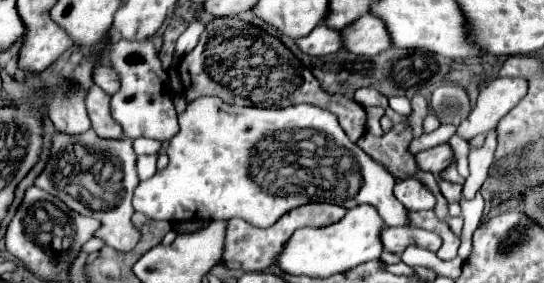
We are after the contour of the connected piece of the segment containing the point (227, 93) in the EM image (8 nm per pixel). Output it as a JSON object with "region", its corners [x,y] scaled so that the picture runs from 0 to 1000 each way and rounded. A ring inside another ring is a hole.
{"region":[[[390,60],[368,124],[364,159],[331,208],[324,251],[338,300],[338,343],[353,364],[375,336],[408,343],[423,371],[463,371],[518,385],[548,364],[581,371],[621,413],[625,449],[647,498],[658,498],[673,463],[673,392],[636,336],[599,329],[574,251],[555,230],[544,194],[511,138],[482,117],[452,74],[430,60]]]}

